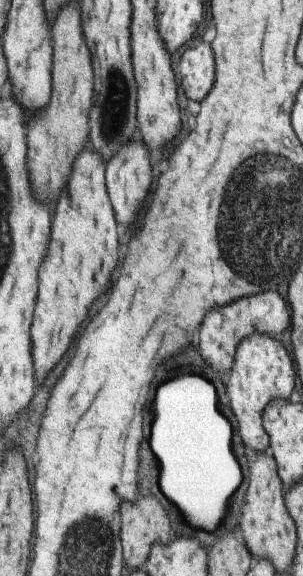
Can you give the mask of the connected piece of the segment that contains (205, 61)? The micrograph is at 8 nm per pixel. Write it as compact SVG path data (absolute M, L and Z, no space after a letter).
M205 42L185 50L177 64L181 88L187 98L199 102L213 84L213 56Z

